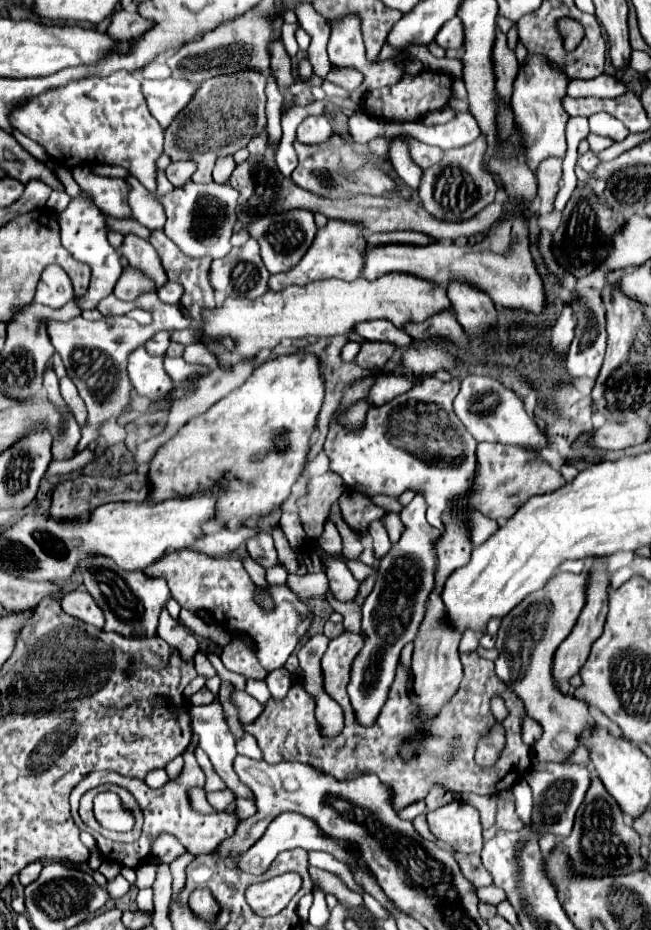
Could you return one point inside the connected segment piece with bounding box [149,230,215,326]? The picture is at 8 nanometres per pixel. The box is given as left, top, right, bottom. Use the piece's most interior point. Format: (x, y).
(191, 273)

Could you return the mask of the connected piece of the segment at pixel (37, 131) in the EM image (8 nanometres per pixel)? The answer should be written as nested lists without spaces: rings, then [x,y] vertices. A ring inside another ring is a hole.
[[[125,70],[115,72],[107,78],[83,78],[79,82],[71,82],[63,88],[43,92],[31,98],[25,106],[15,108],[11,114],[13,126],[29,136],[31,140],[39,142],[53,160],[73,168],[79,164],[115,164],[129,170],[147,190],[155,190],[155,160],[163,154],[163,128],[161,124],[149,114],[145,98],[141,94],[141,82],[135,74]]]

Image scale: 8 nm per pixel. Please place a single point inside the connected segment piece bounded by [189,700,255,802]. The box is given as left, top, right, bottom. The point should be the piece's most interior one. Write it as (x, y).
(208, 722)

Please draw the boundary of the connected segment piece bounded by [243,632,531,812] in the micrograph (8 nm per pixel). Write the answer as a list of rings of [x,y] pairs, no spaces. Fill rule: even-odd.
[[[343,632],[341,636],[333,638],[329,642],[329,648],[321,660],[321,670],[323,670],[323,688],[325,692],[339,702],[339,706],[343,708],[345,712],[345,728],[343,732],[337,736],[337,738],[321,738],[317,726],[315,726],[315,716],[313,716],[313,704],[311,704],[311,696],[303,696],[307,694],[305,692],[305,686],[301,682],[293,684],[289,688],[289,694],[283,698],[283,700],[273,700],[269,698],[265,710],[261,712],[261,716],[257,720],[253,720],[251,724],[243,724],[243,730],[247,734],[251,734],[261,750],[263,750],[263,756],[265,756],[265,762],[269,764],[279,764],[279,762],[293,762],[293,760],[299,760],[299,762],[307,762],[311,764],[313,768],[321,770],[323,774],[329,774],[337,780],[349,780],[349,778],[357,778],[357,776],[363,776],[363,774],[375,774],[377,778],[381,778],[381,782],[385,782],[385,786],[391,788],[393,796],[389,802],[393,802],[393,808],[399,812],[403,810],[405,806],[417,802],[417,800],[423,800],[429,792],[429,788],[433,784],[443,784],[445,788],[451,788],[453,792],[475,792],[475,794],[493,794],[493,774],[495,774],[495,794],[499,794],[501,790],[509,788],[509,784],[513,786],[523,774],[525,770],[529,770],[531,766],[531,758],[529,758],[529,750],[531,746],[527,746],[521,738],[521,718],[527,716],[525,714],[525,704],[521,702],[521,698],[517,698],[517,694],[513,694],[513,690],[509,690],[509,686],[505,686],[505,682],[501,682],[495,674],[495,664],[491,660],[483,660],[479,658],[475,652],[471,654],[461,654],[461,662],[463,662],[463,668],[465,668],[465,676],[463,676],[463,682],[461,682],[461,688],[459,692],[451,698],[451,702],[441,710],[441,714],[435,718],[433,726],[429,728],[427,732],[427,740],[421,744],[421,752],[417,758],[409,760],[409,762],[403,762],[399,756],[397,756],[397,750],[401,748],[401,742],[405,742],[405,738],[409,734],[413,734],[415,730],[415,716],[413,712],[417,712],[413,708],[413,704],[409,702],[409,674],[403,666],[397,668],[397,676],[395,676],[395,682],[391,686],[391,692],[389,692],[389,698],[381,710],[381,716],[377,718],[377,722],[369,728],[357,724],[355,720],[355,714],[353,714],[353,708],[349,704],[349,696],[347,696],[347,682],[349,682],[349,670],[351,670],[351,662],[353,658],[357,656],[357,652],[361,650],[363,646],[363,636],[361,634],[351,634],[351,632]],[[493,696],[503,696],[505,702],[507,702],[507,710],[509,710],[509,716],[501,720],[503,728],[505,728],[505,748],[501,750],[501,756],[499,760],[495,762],[495,766],[479,766],[475,762],[475,750],[477,750],[477,744],[483,736],[489,734],[489,730],[497,724],[497,718],[493,716],[491,712],[491,698]]]

